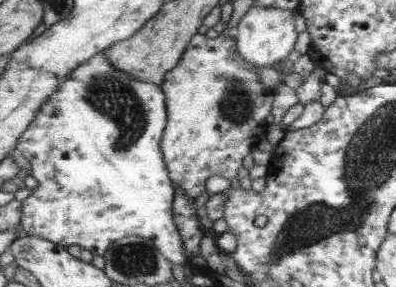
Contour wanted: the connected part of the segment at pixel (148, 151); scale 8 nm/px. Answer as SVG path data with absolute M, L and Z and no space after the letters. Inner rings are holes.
M107 52L97 53L87 63L79 65L77 69L73 69L73 73L69 73L66 80L62 80L57 91L51 97L48 97L38 109L33 124L30 125L27 132L18 141L17 148L29 161L32 169L31 175L38 182L38 186L32 190L32 194L22 201L22 226L25 234L33 237L43 237L53 243L63 244L67 248L78 245L83 249L92 251L94 255L100 256L104 256L108 249L120 239L138 235L148 241L153 241L157 249L160 249L160 252L170 262L190 266L190 257L185 251L179 228L174 220L173 204L176 189L161 147L168 125L168 101L166 100L164 89L155 82L141 81L131 75L127 75L121 69L115 69L105 53Z

